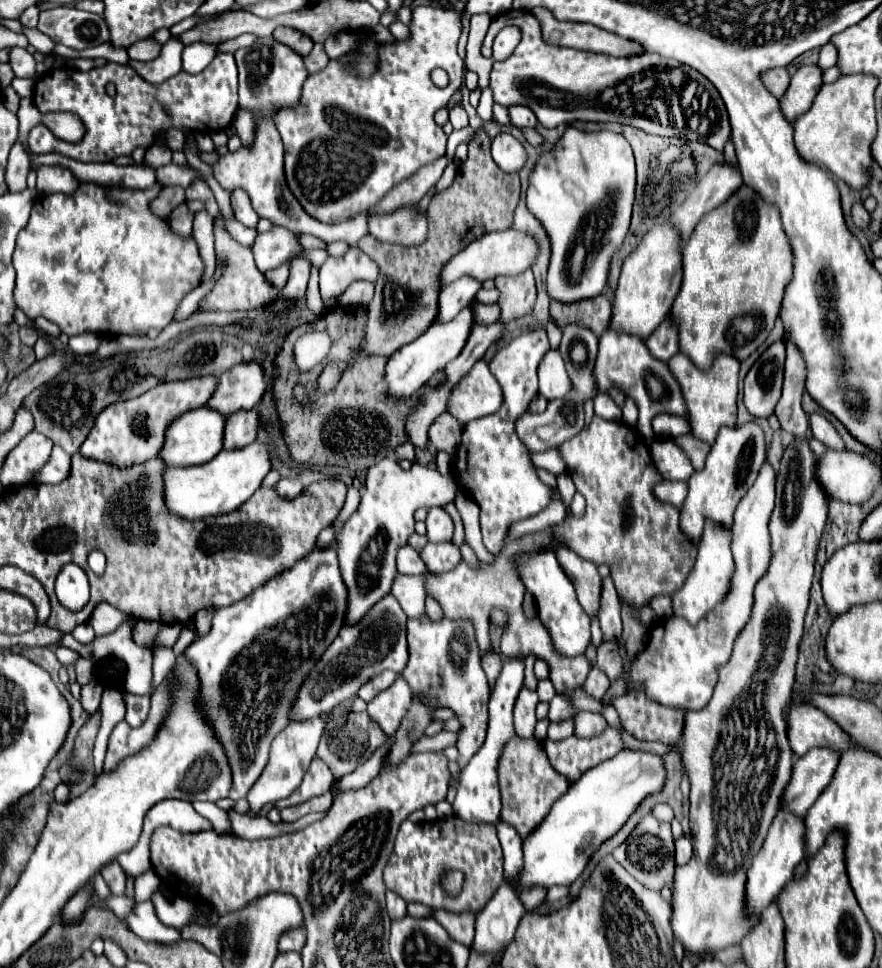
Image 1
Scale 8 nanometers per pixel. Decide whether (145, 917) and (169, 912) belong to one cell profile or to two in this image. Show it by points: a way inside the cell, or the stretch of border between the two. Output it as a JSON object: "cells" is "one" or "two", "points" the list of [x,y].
{"cells":"two","points":[[150,900],[153,903],[153,906],[155,907],[155,912],[156,915],[159,916],[159,920],[168,927],[175,927],[176,929],[180,930]]}

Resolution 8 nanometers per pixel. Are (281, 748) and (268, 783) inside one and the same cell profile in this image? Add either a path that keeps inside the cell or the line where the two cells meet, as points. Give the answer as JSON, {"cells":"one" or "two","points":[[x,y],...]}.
{"cells":"one","points":[[275,766]]}

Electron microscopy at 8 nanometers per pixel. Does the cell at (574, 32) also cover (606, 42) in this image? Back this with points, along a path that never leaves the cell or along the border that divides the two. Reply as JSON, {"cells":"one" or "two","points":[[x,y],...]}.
{"cells":"one","points":[[588,42]]}

